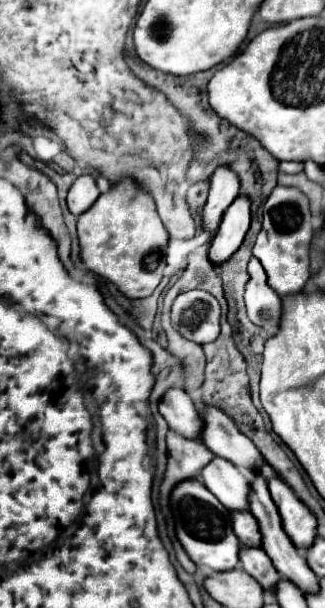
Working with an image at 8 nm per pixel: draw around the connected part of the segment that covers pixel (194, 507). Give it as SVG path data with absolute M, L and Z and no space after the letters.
M191 479L191 481L179 483L173 489L171 501L175 509L175 519L177 519L177 537L185 547L187 555L191 557L191 561L195 565L205 565L215 573L237 569L239 567L237 555L241 551L241 543L233 533L231 513L219 503L219 499L199 481Z

